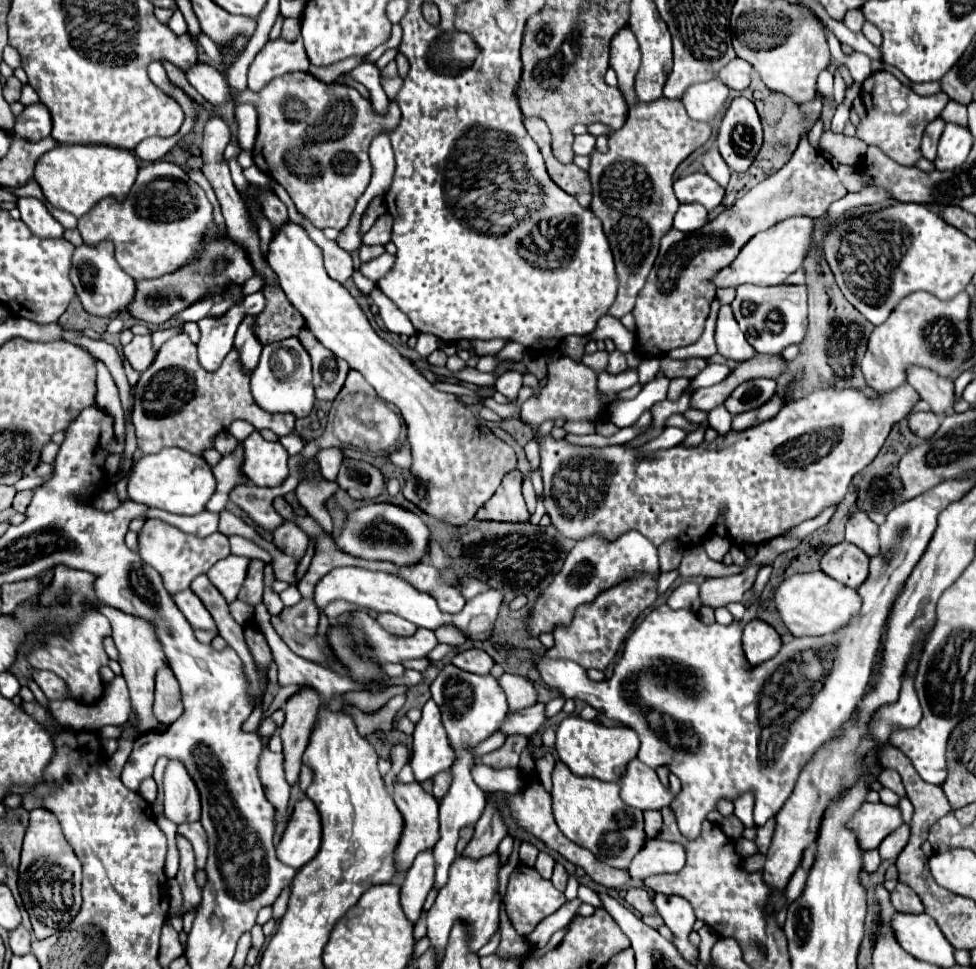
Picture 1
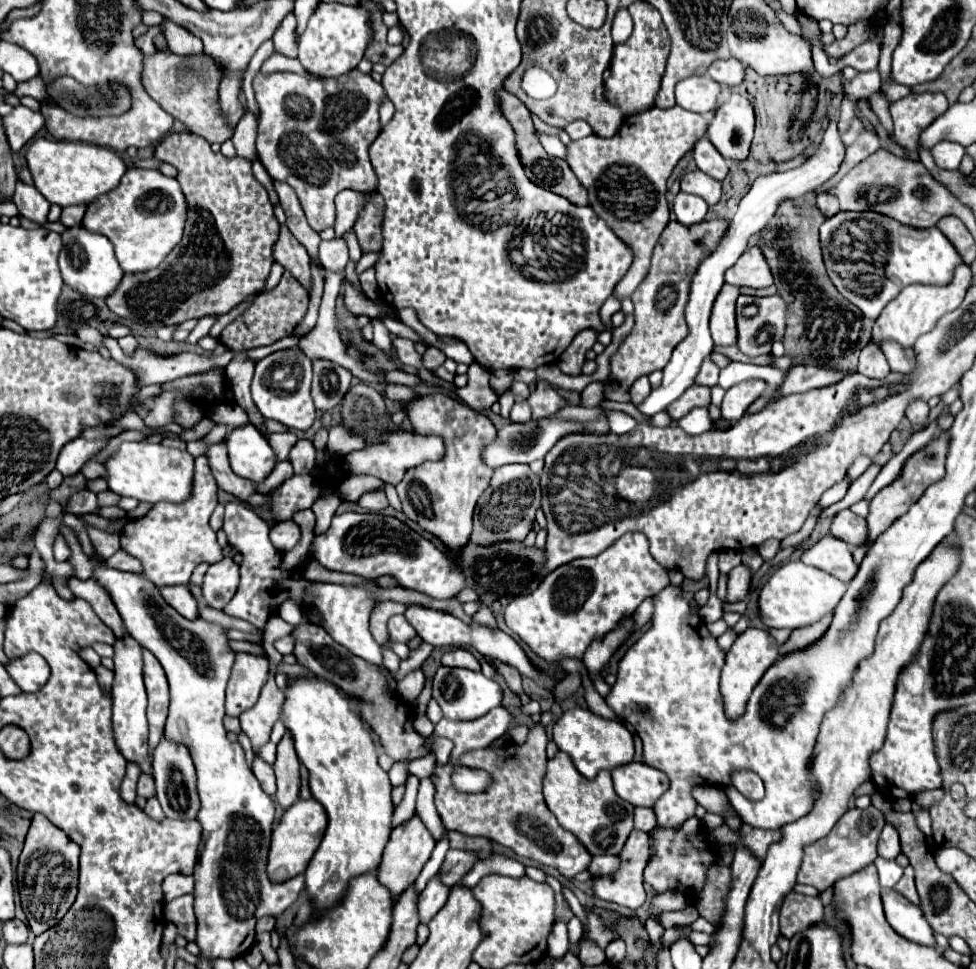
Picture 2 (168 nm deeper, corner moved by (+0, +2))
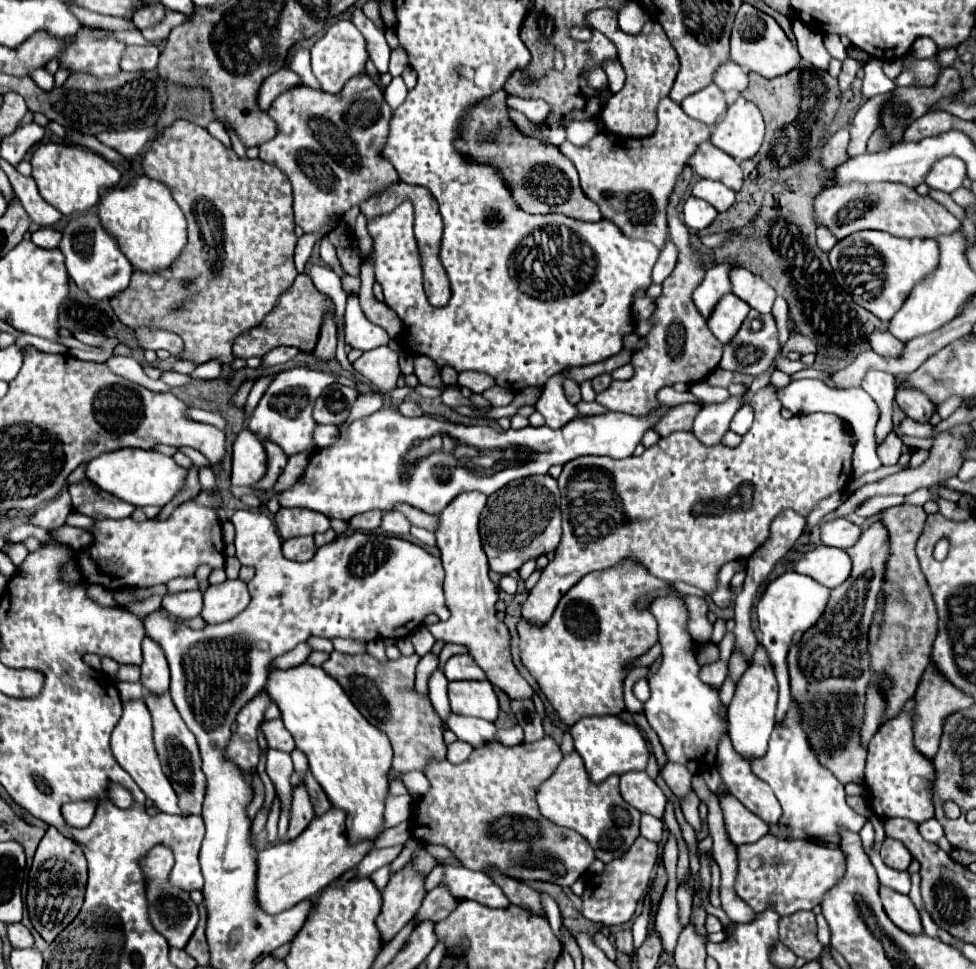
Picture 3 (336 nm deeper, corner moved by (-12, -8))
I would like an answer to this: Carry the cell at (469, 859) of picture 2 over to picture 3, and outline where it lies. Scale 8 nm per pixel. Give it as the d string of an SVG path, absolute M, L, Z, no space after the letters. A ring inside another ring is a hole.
M435 887L433 891L429 891L417 911L417 915L413 917L415 919L415 925L427 921L427 919L433 919L433 923L445 919L453 909L457 907L457 901L449 895L449 891L445 887Z

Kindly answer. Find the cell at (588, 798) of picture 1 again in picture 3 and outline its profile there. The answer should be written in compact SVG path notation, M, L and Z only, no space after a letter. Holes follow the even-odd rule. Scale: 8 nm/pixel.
M577 751L565 755L555 773L539 785L537 803L545 819L583 835L593 847L595 857L603 863L611 863L613 859L623 855L639 837L641 813L623 801L619 793L619 775L607 777L603 783L593 783Z

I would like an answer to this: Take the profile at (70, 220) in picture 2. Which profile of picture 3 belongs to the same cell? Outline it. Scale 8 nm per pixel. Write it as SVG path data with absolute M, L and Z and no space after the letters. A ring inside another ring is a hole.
M37 229L31 233L31 241L41 249L55 249L59 245L59 237L61 233L55 229Z

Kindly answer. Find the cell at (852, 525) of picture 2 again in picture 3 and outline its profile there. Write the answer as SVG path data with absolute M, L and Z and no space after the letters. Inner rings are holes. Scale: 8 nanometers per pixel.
M847 519L825 521L819 525L819 529L821 529L821 543L839 549L849 549L861 537L861 529Z

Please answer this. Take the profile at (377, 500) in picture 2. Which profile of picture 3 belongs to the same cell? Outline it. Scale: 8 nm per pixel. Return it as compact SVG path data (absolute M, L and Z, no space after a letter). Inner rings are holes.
M389 511L389 513L383 515L381 529L383 529L387 535L403 537L403 535L409 535L411 523L409 523L409 519L407 519L403 513L399 513L399 511Z

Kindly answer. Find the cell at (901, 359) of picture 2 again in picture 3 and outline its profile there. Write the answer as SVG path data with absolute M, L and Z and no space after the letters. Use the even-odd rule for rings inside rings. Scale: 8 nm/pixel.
M873 331L869 335L869 345L875 353L883 357L897 357L903 351L903 343L895 339L889 331Z

